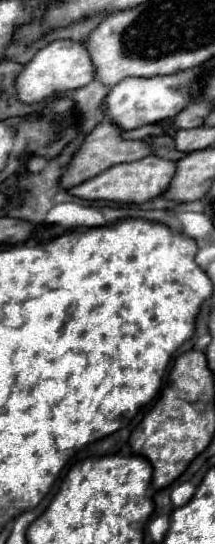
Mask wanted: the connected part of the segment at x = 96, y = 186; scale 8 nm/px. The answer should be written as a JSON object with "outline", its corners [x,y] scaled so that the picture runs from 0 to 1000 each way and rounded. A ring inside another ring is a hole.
{"outline":[[[688,285],[651,296],[530,303],[512,311],[493,311],[484,318],[447,322],[437,329],[409,329],[400,336],[335,344],[326,355],[372,366],[409,366],[409,369],[484,366],[484,369],[549,369],[549,373],[679,373],[781,351],[800,329],[809,329],[809,314],[819,314],[819,296],[772,296],[753,289]]]}

